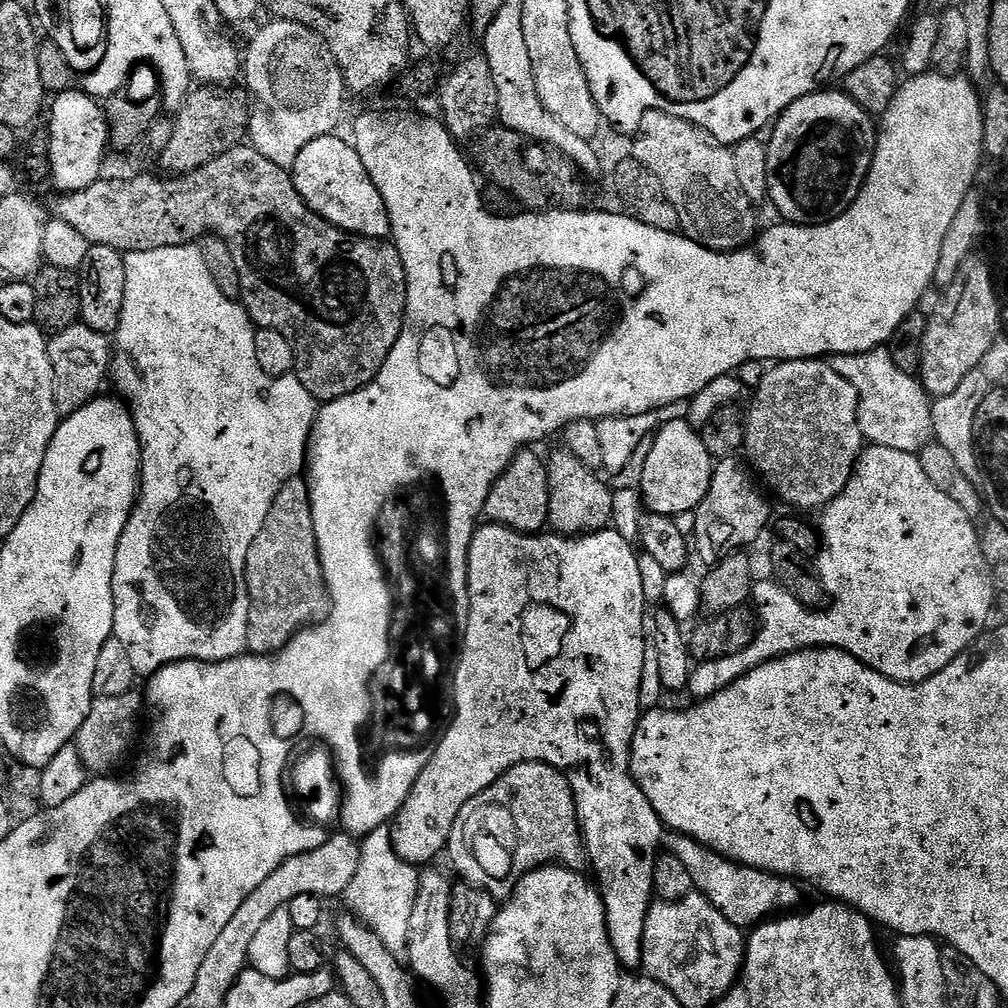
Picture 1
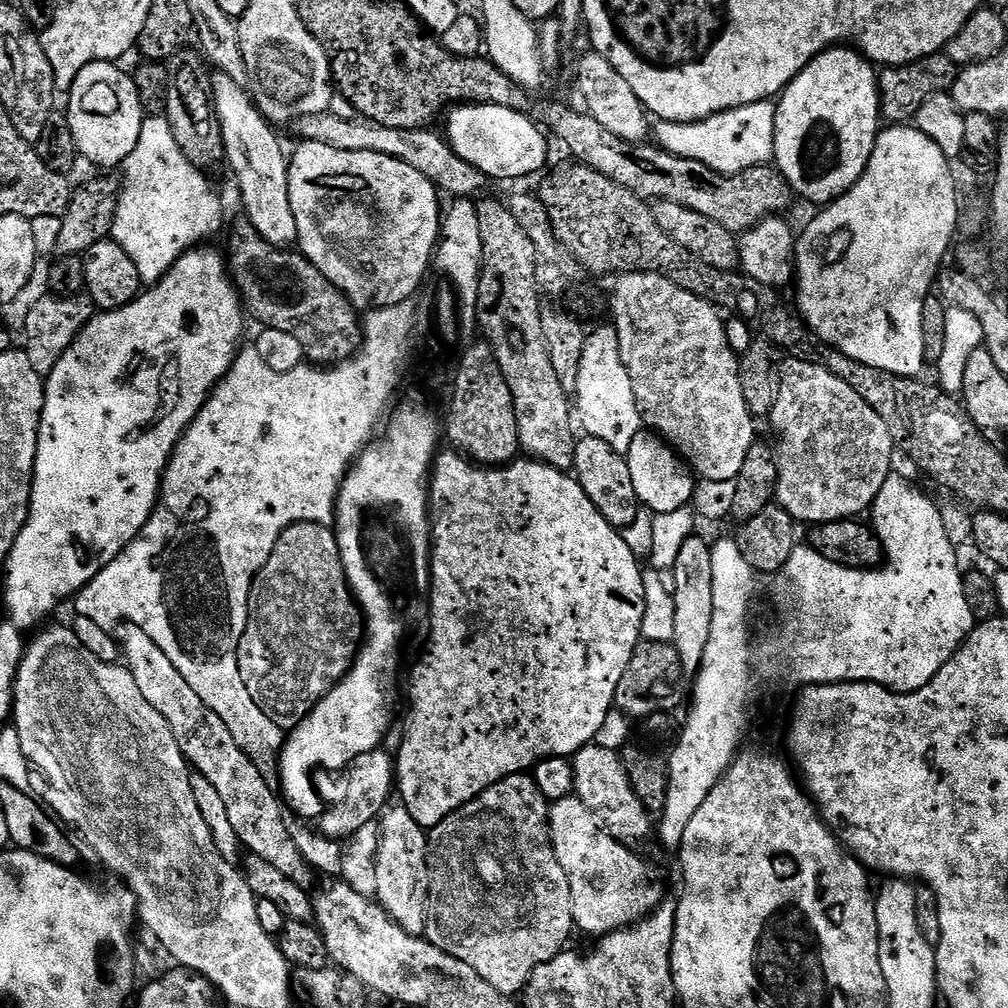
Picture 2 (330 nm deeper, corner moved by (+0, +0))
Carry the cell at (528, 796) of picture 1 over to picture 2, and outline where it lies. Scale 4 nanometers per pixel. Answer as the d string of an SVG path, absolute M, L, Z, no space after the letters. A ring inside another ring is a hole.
M521 774L518 776L506 776L494 786L490 786L478 798L474 798L466 806L454 810L438 826L434 826L428 833L428 879L430 891L428 894L428 913L424 922L424 939L430 941L438 950L446 950L458 962L466 962L479 976L486 978L494 990L498 990L504 996L515 997L523 993L524 987L528 985L530 974L538 966L550 962L559 952L569 947L568 939L574 933L572 915L570 914L570 882L566 882L566 873L558 862L558 858L552 849L552 839L548 829L549 800L544 797L542 790L538 790L535 779L531 775Z

